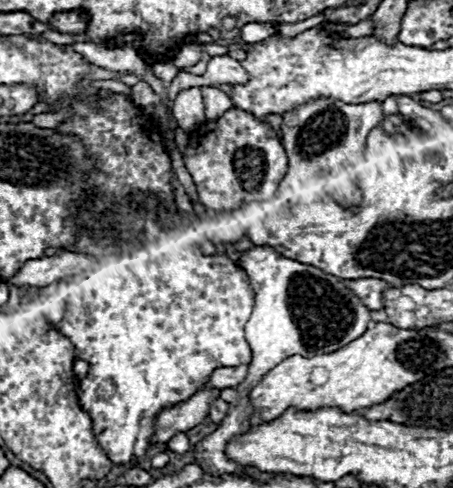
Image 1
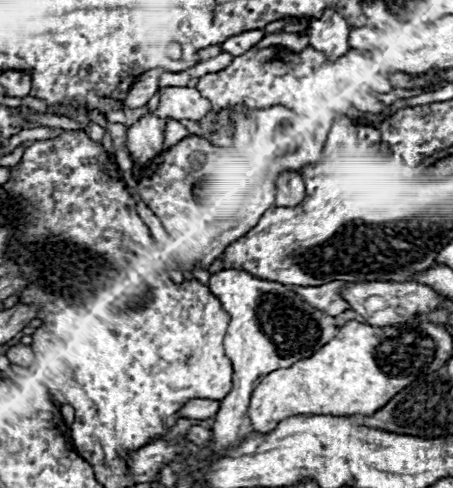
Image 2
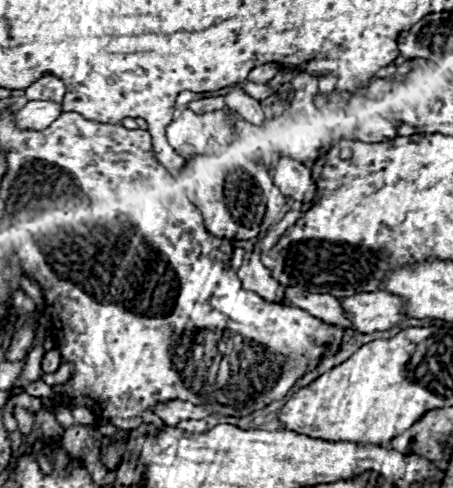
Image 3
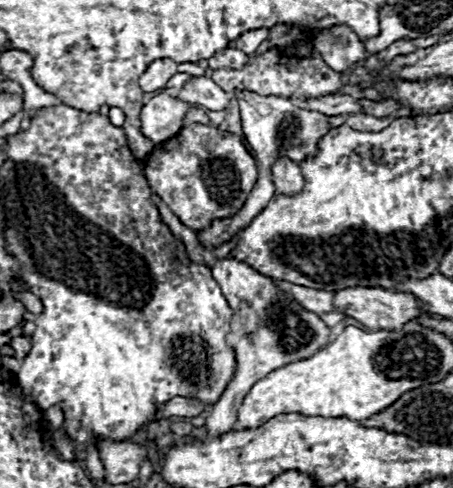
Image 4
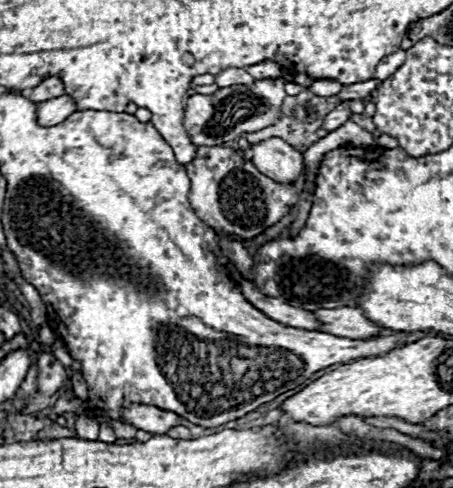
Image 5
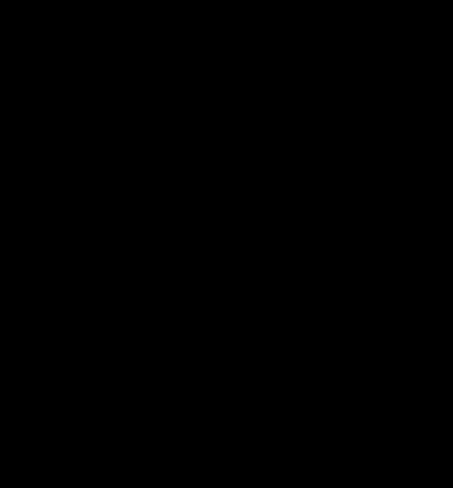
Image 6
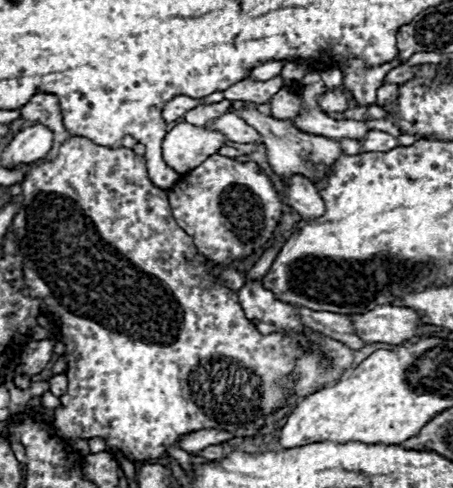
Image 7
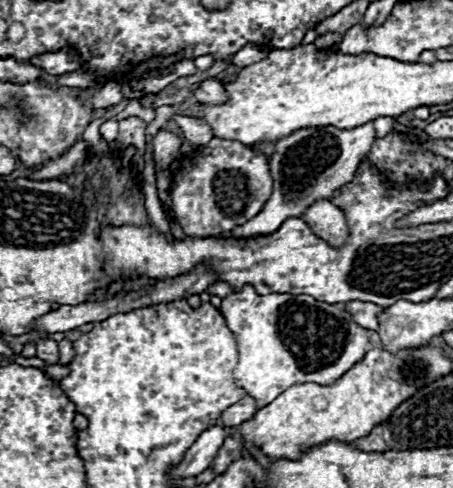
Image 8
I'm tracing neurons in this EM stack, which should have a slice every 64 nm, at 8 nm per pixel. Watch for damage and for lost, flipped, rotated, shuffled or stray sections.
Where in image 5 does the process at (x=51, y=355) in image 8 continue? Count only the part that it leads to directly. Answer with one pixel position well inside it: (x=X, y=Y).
(x=51, y=375)

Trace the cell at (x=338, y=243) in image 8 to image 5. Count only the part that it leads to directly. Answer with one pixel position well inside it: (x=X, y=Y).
(x=275, y=158)

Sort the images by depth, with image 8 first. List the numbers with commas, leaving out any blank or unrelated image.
8, 1, 2, 4, 7, 3, 5

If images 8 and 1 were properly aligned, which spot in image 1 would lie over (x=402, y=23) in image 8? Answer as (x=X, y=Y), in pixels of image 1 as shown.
(x=426, y=10)

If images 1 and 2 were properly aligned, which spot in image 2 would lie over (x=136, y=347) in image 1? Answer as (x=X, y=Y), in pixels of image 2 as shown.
(x=116, y=387)

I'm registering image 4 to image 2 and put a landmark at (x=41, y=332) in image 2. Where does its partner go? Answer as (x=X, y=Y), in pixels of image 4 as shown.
(x=47, y=318)

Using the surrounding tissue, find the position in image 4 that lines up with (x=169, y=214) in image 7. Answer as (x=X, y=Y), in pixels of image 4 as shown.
(x=146, y=182)

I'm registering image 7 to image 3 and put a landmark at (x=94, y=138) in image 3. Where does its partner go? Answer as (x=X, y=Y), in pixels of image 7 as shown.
(x=94, y=159)

